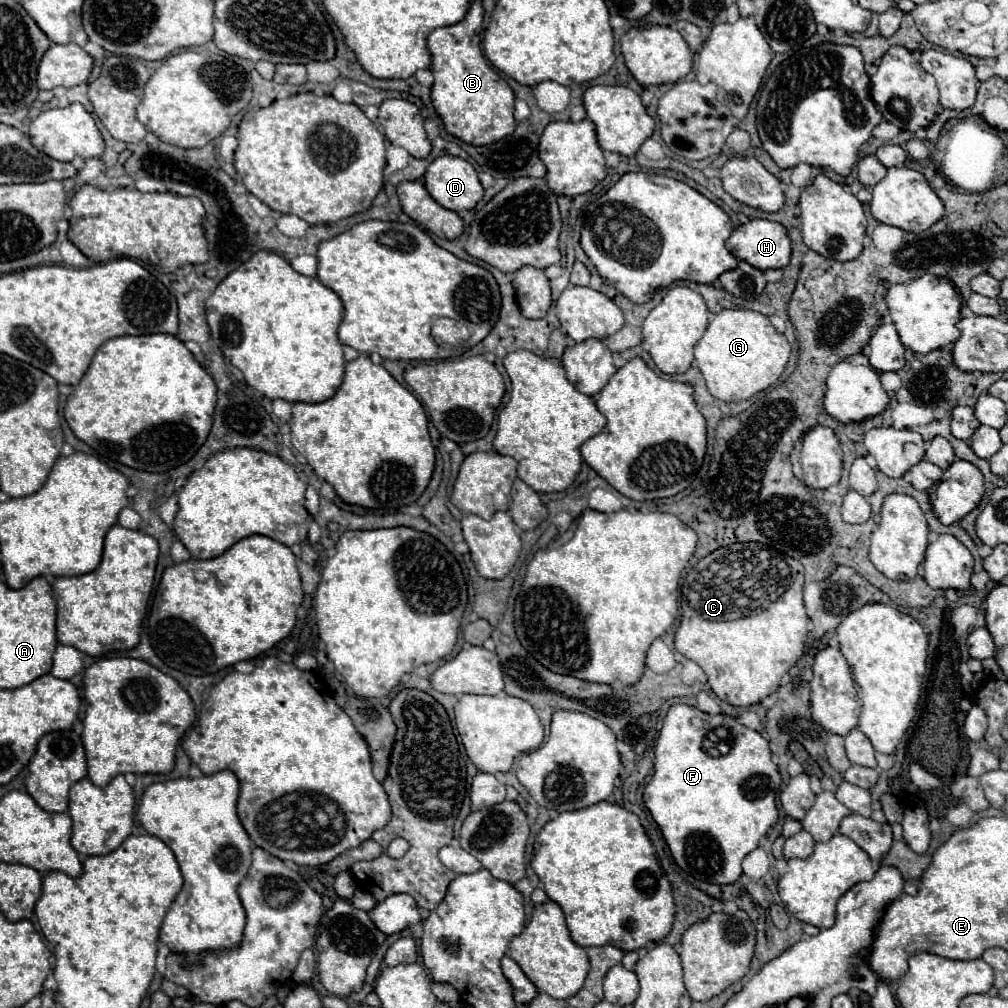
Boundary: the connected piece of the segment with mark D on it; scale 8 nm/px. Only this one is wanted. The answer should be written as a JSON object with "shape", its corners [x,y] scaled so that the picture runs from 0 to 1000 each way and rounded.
{"shape":[[[446,153],[435,155],[423,167],[421,183],[427,194],[437,204],[450,208],[450,210],[470,206],[480,192],[480,187],[474,179],[474,171],[470,169],[470,165]]]}

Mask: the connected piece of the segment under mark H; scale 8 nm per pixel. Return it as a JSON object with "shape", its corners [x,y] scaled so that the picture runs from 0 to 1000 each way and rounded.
{"shape":[[[748,216],[732,224],[720,240],[720,246],[748,266],[778,266],[784,260],[784,236],[774,220]]]}

